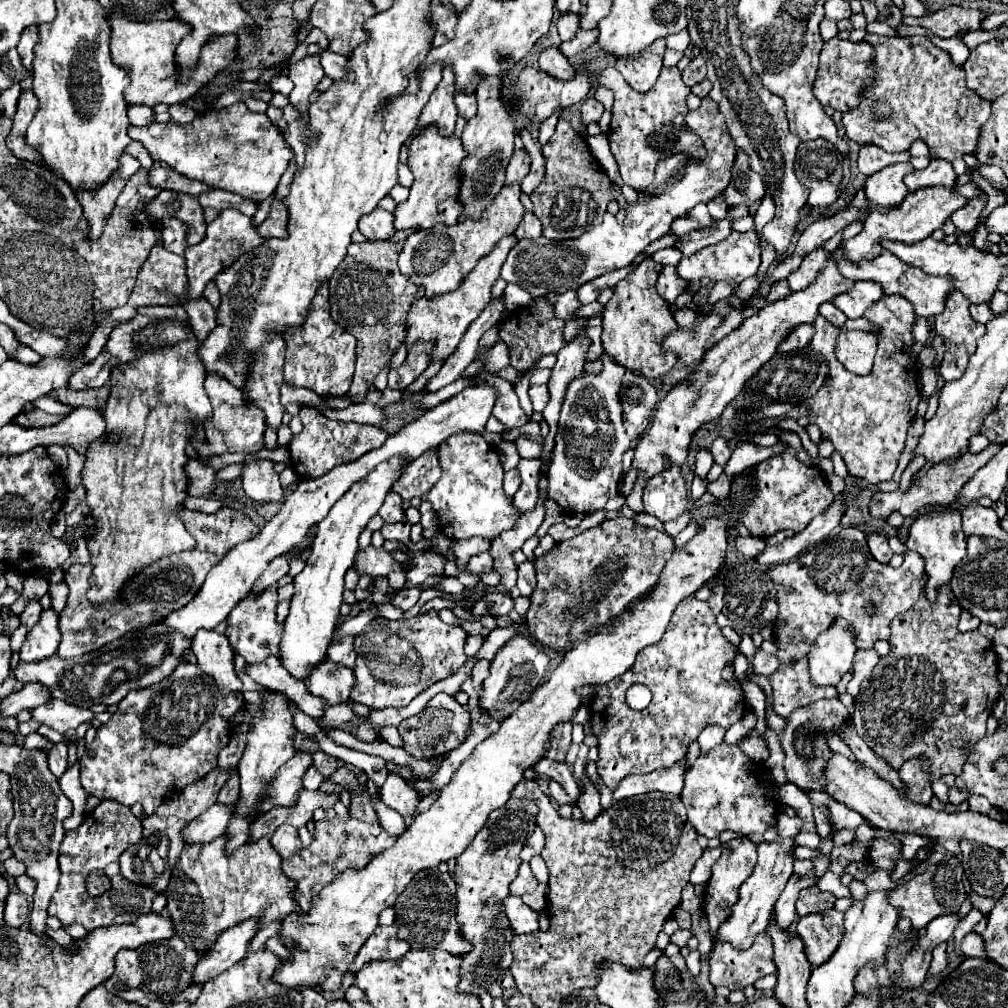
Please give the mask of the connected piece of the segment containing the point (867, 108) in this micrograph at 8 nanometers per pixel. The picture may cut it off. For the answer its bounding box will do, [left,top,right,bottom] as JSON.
[843,31,991,159]

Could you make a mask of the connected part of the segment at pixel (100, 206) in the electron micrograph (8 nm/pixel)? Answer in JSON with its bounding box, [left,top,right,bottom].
[77,153,141,241]

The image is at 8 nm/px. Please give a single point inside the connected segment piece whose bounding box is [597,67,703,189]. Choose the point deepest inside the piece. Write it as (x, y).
(645, 128)

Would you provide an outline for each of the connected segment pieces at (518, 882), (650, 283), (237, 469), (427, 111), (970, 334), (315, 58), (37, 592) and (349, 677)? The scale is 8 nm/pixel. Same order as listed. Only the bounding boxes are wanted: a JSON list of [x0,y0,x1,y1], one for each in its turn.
[[511,863,537,895],[601,259,679,379],[217,464,243,482],[417,67,457,137],[935,291,985,381],[256,55,325,147],[11,576,49,613],[307,659,355,705]]

